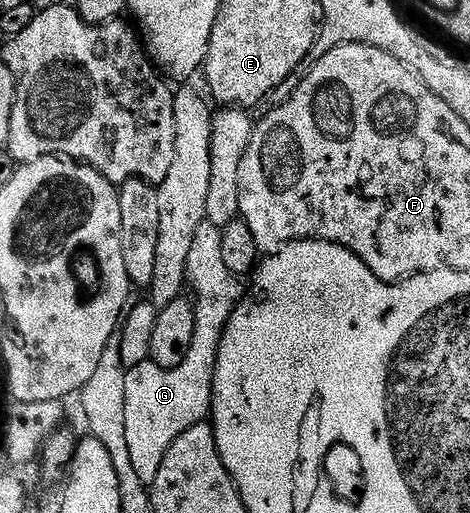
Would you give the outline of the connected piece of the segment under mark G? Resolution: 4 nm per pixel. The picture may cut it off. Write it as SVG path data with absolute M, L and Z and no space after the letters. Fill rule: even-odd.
M203 223L196 231L196 239L192 239L192 247L188 250L188 267L186 268L186 279L188 282L188 289L192 294L194 302L194 315L196 317L196 331L192 335L192 347L188 347L188 355L184 359L184 363L180 363L180 367L175 369L162 369L153 363L144 365L137 365L126 371L128 382L125 384L125 434L128 439L129 458L132 459L133 470L136 471L137 478L140 479L143 485L149 487L154 484L156 474L160 472L160 463L164 459L164 455L168 455L168 447L172 447L172 443L176 443L176 439L180 439L180 435L184 431L188 431L188 427L196 427L203 424L210 417L210 400L214 394L214 372L216 371L216 363L218 362L218 352L220 351L220 339L226 330L228 319L232 315L232 311L242 299L244 292L243 286L238 286L239 278L235 274L228 271L228 266L224 263L222 252L220 251L220 235L222 234L221 228L217 225Z

